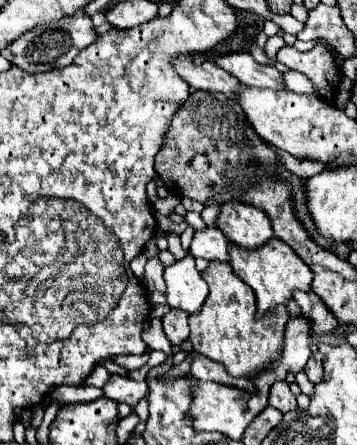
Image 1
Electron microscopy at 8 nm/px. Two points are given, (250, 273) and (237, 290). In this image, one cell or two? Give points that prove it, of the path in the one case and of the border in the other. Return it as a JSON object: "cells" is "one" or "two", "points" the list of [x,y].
{"cells":"two","points":[[230,264],[237,277],[249,285],[256,295],[256,318],[261,318],[266,312],[270,312],[272,308],[287,306]]}

